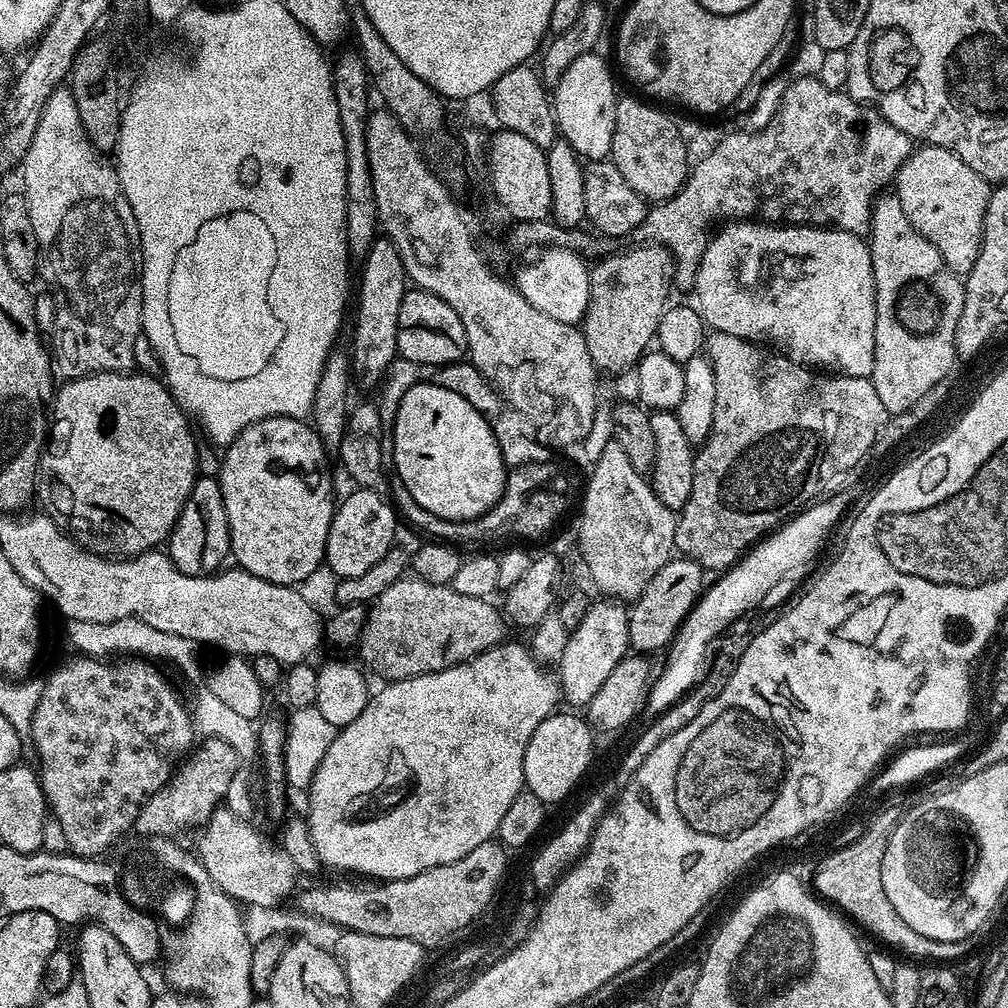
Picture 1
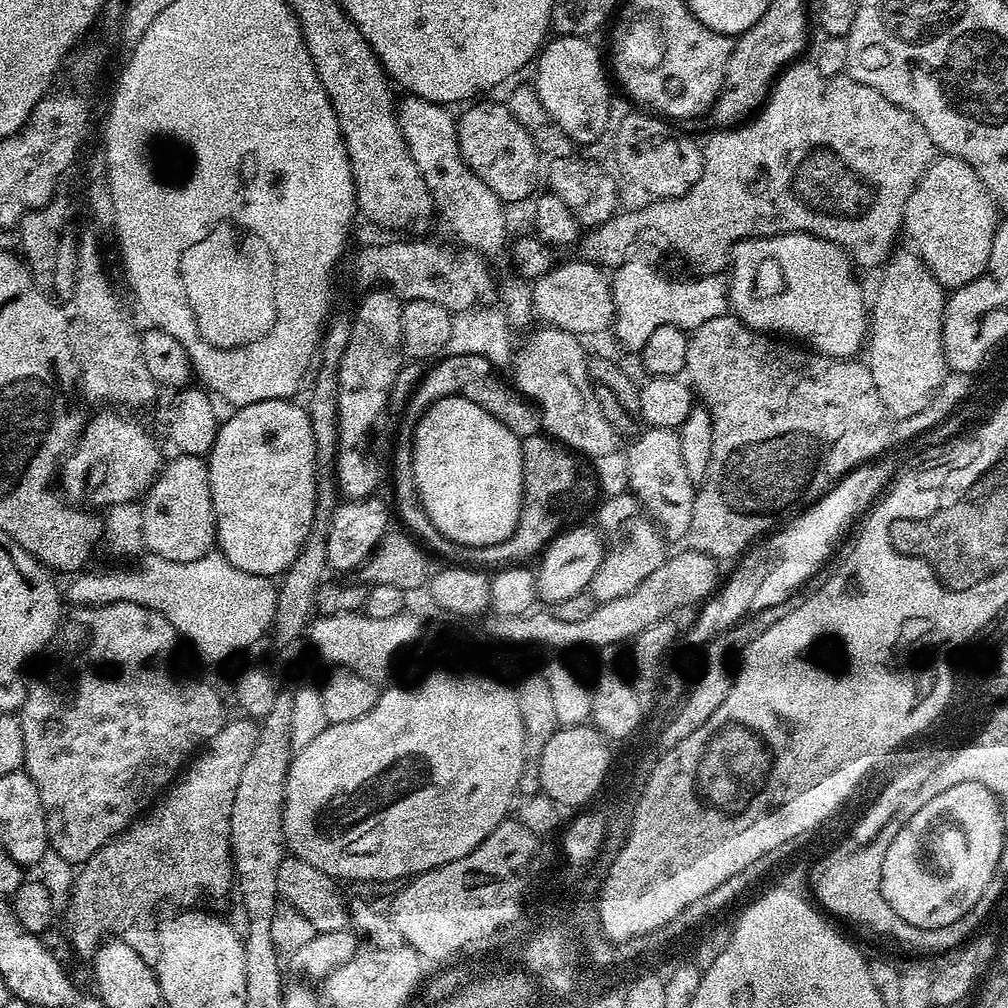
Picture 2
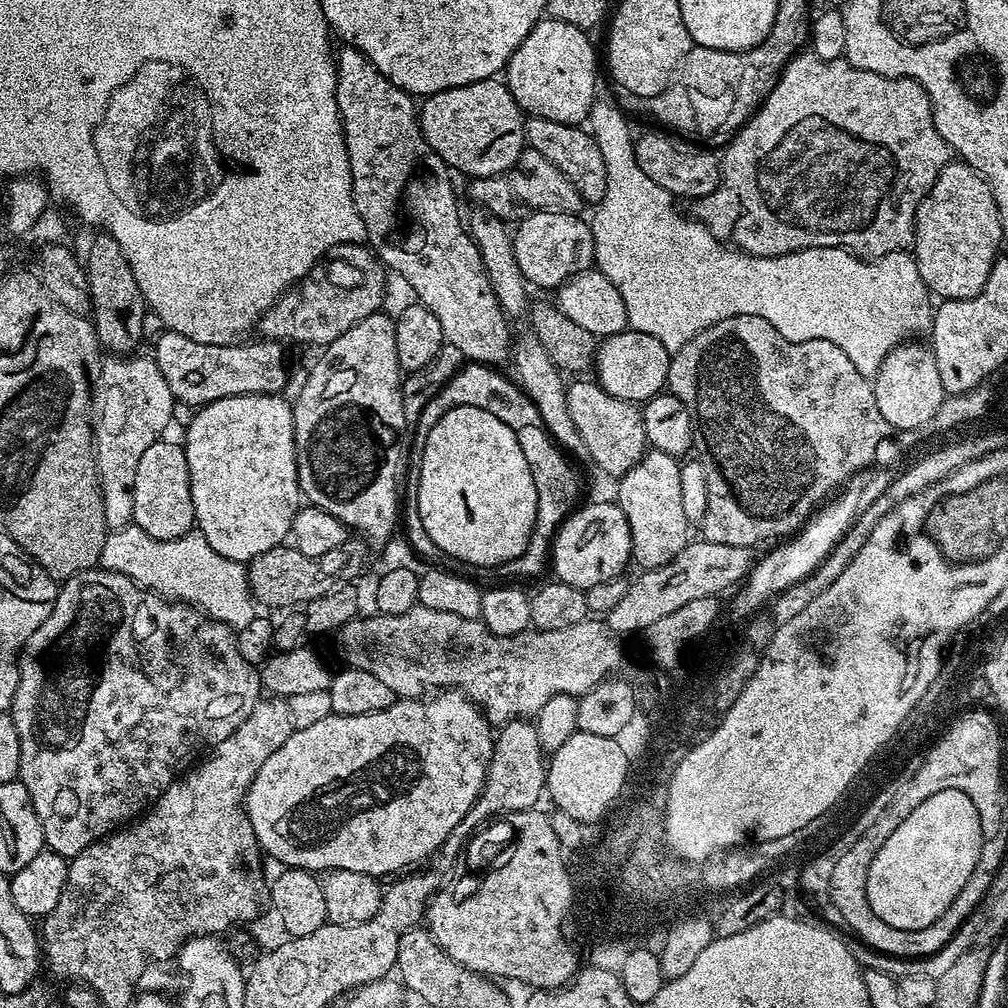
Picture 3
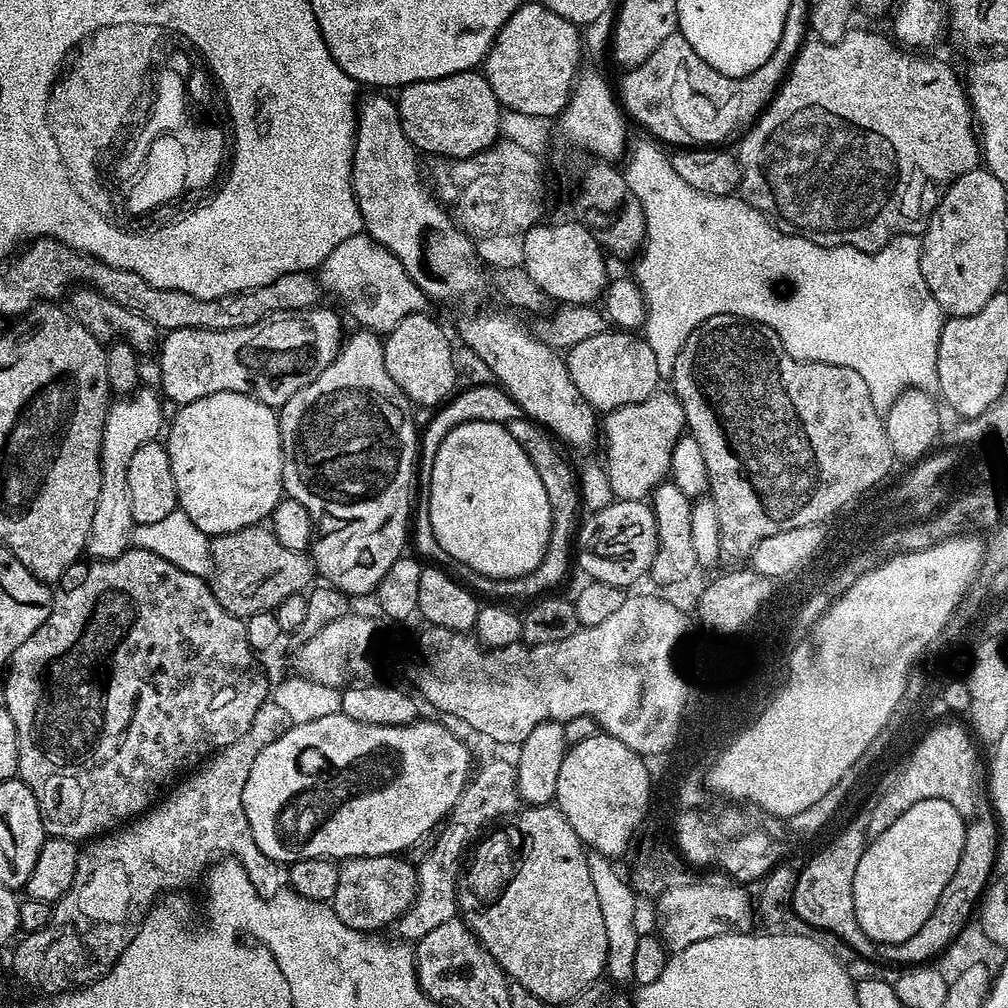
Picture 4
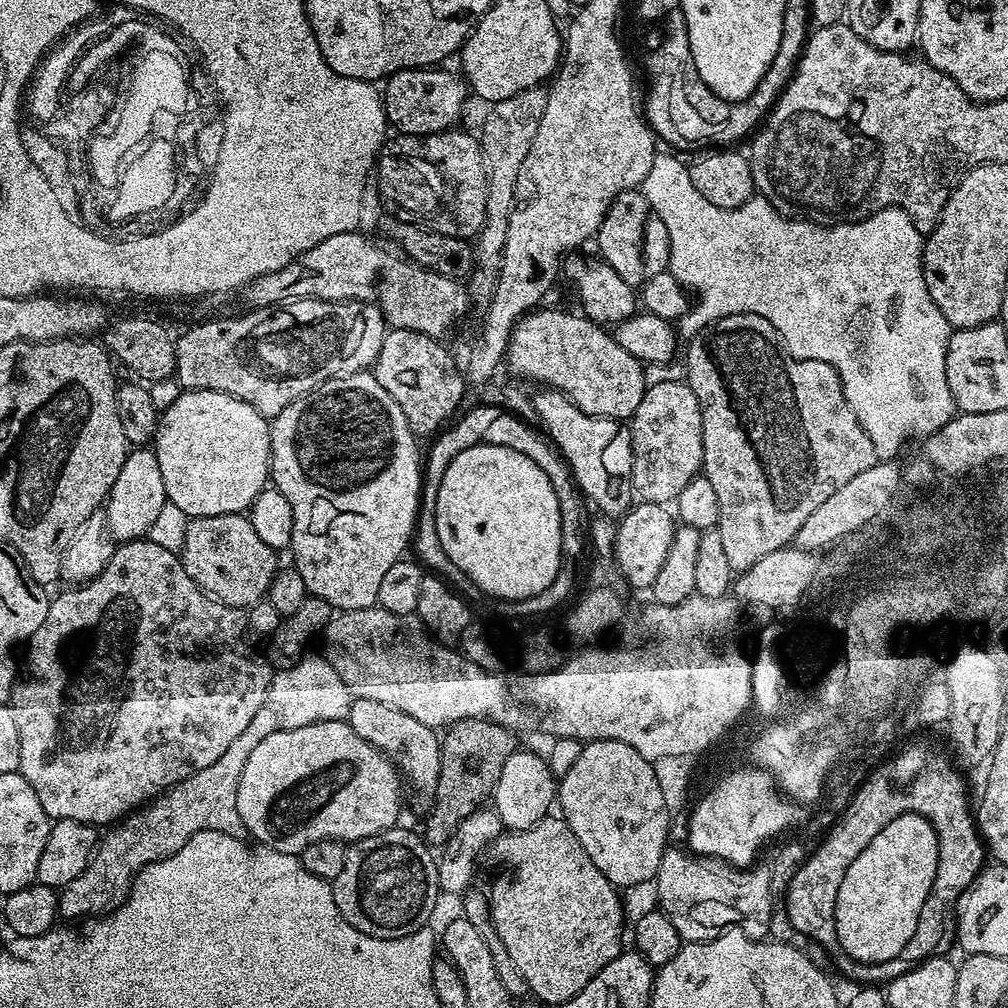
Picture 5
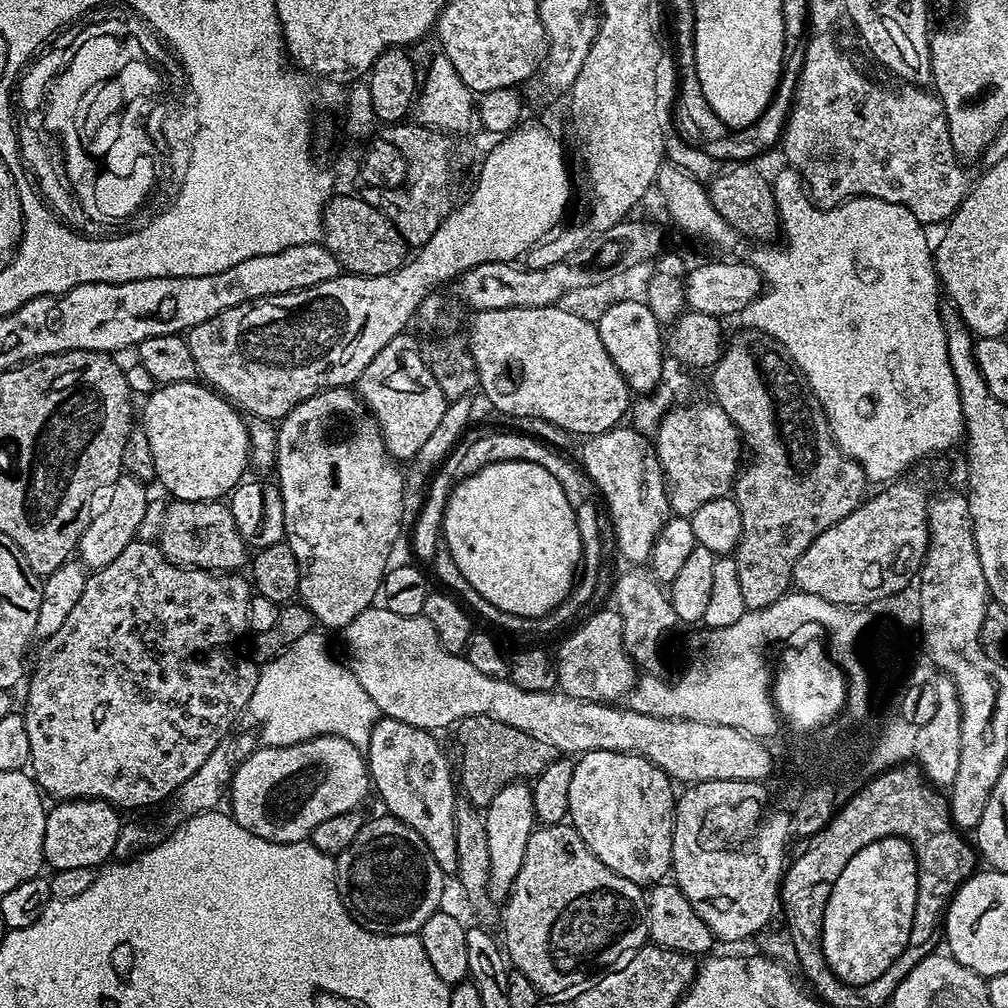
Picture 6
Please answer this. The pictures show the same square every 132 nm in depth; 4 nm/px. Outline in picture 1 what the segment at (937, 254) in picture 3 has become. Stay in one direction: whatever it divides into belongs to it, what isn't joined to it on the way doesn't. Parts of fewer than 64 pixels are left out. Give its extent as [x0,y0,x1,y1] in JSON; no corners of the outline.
[894,146,991,278]

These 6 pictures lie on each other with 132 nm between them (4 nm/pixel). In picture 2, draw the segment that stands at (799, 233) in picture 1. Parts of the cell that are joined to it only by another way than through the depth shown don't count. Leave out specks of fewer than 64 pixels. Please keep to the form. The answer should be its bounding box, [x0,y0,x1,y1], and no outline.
[726,232,870,360]

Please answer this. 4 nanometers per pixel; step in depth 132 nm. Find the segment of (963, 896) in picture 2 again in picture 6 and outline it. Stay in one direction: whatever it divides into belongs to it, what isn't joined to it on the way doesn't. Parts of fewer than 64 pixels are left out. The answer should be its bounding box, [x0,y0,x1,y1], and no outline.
[822,836,918,984]

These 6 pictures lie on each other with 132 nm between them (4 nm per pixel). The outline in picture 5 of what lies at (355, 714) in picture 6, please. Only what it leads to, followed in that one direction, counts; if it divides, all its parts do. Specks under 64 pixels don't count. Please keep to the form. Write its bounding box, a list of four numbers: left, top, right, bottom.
[271,655,353,728]

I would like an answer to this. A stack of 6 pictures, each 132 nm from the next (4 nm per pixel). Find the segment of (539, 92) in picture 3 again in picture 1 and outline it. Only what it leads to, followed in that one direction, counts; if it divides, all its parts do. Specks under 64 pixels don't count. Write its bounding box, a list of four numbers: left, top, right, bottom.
[550,51,618,162]

